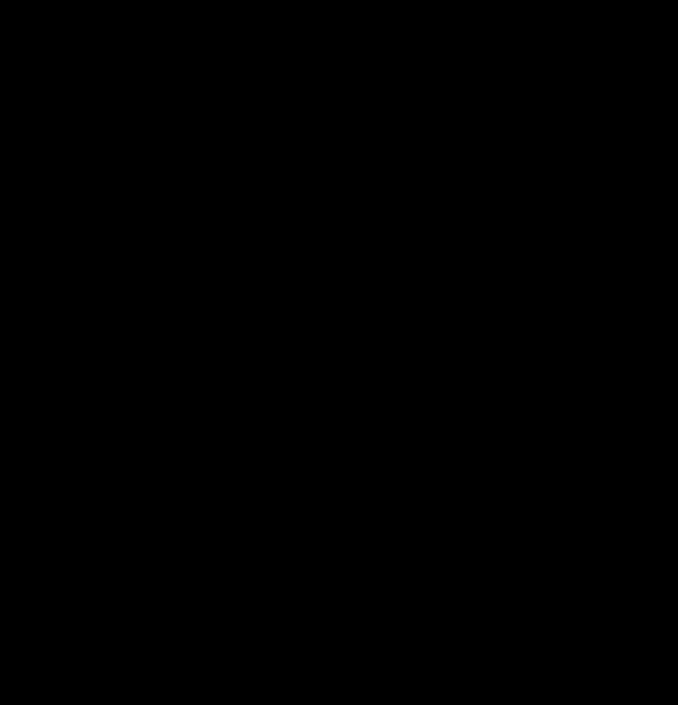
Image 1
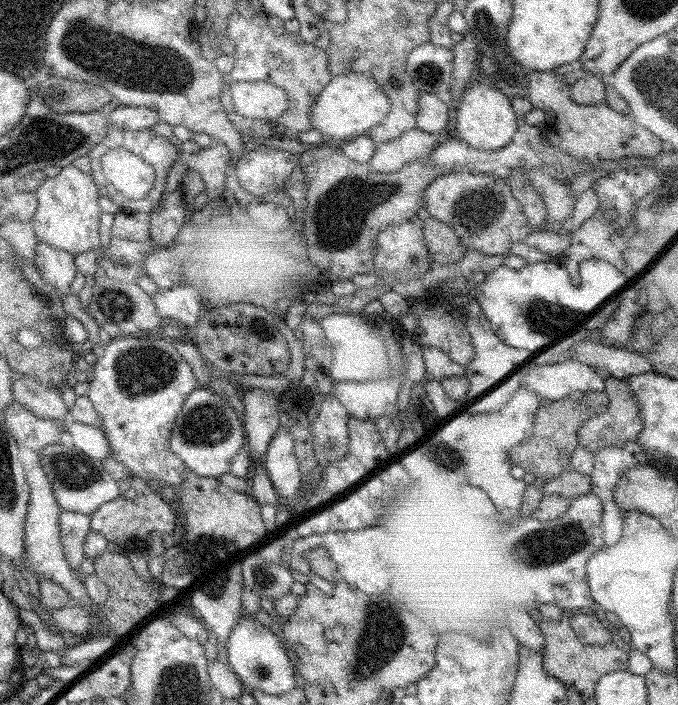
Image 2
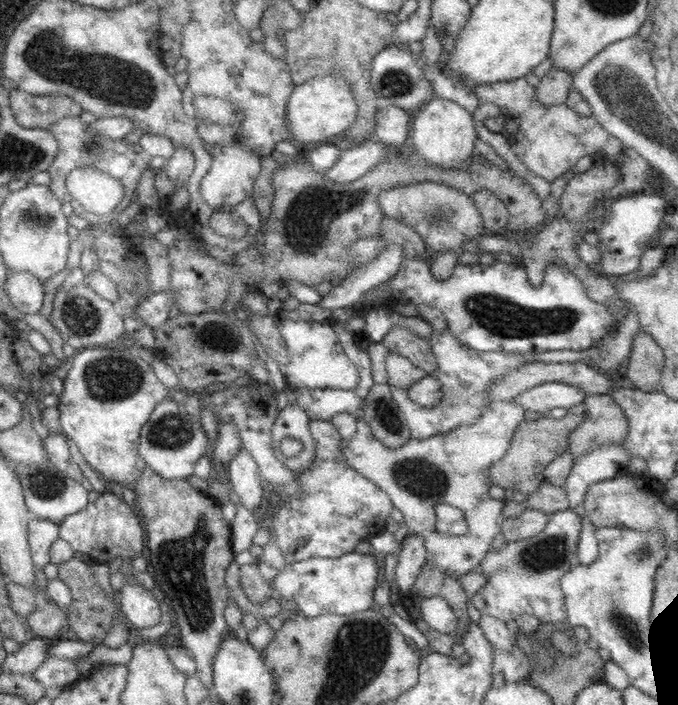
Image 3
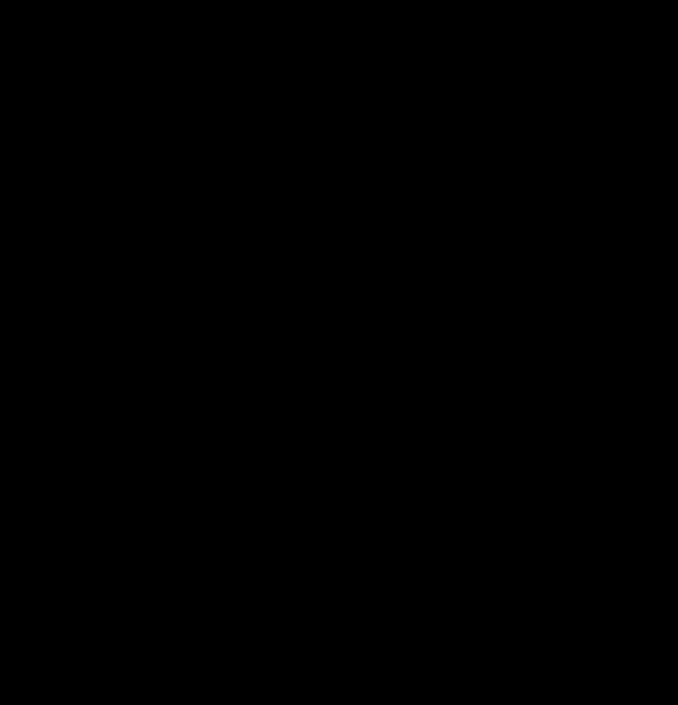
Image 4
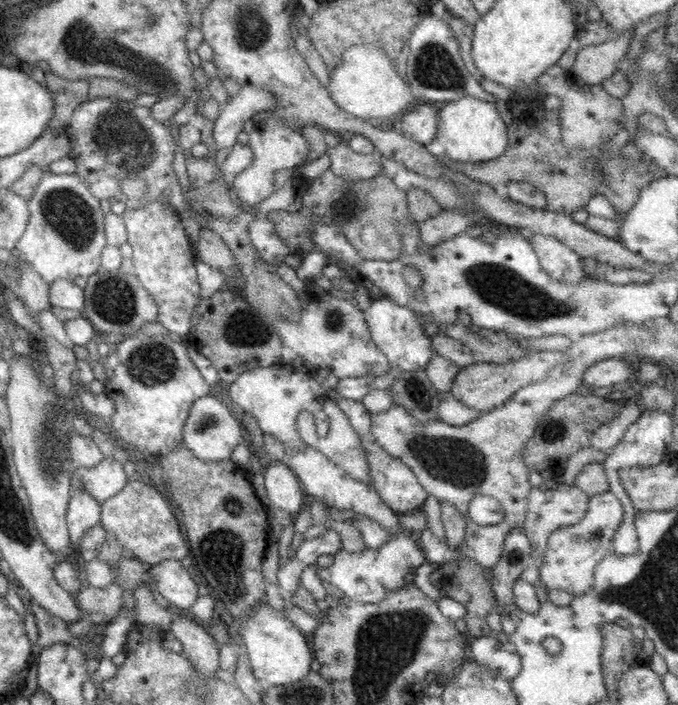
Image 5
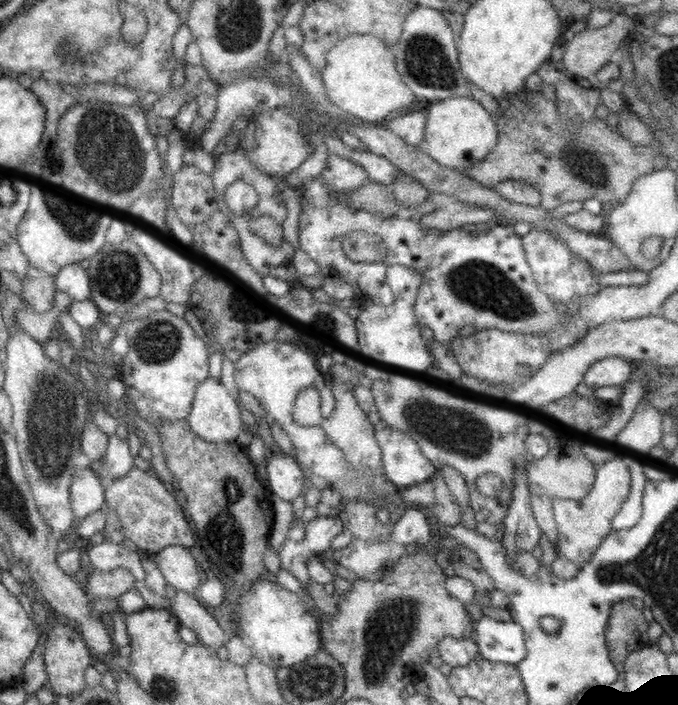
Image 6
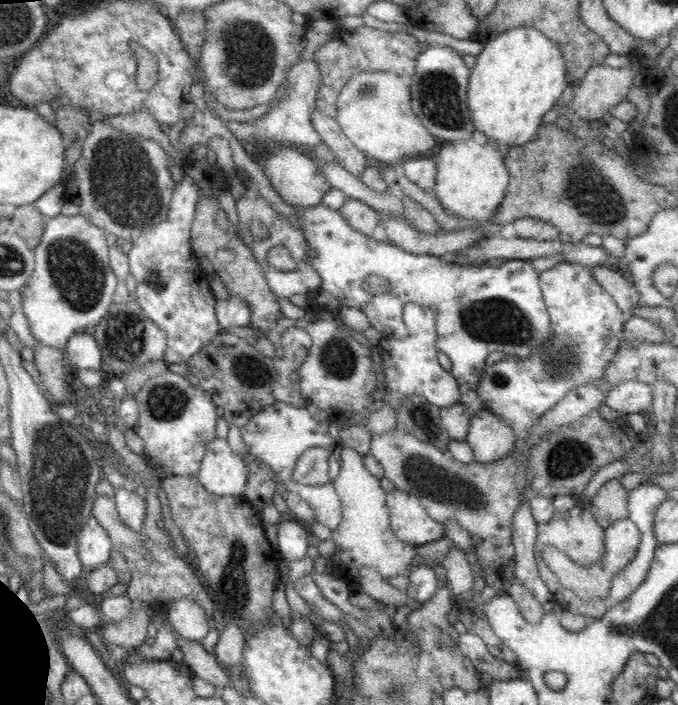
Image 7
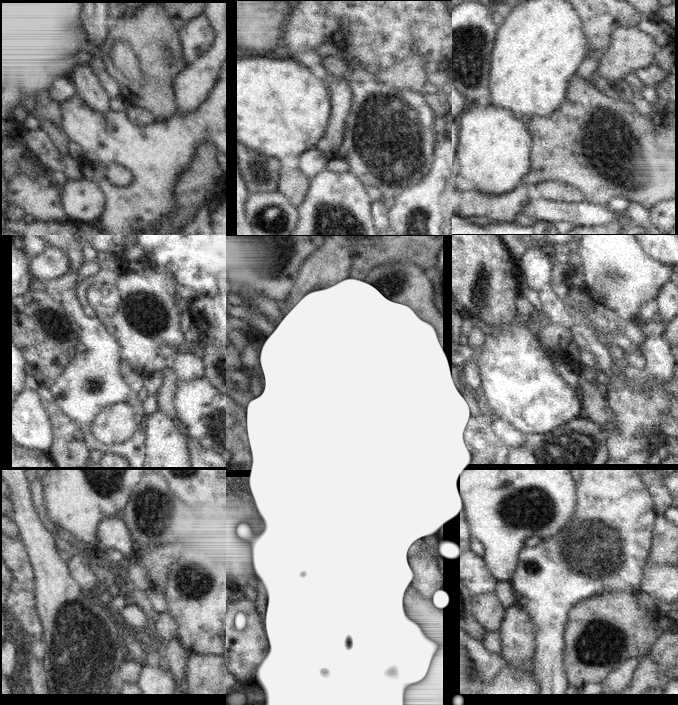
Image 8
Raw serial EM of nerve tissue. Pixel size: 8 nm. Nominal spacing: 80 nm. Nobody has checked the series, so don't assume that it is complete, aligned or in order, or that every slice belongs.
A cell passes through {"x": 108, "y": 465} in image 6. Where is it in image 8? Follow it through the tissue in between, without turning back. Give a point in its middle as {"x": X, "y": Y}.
{"x": 156, "y": 684}

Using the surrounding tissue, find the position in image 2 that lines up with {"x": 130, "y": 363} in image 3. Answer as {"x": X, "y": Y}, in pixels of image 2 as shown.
{"x": 165, "y": 352}

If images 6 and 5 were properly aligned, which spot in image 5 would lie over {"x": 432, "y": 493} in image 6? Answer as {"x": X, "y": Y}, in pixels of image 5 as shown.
{"x": 426, "y": 517}

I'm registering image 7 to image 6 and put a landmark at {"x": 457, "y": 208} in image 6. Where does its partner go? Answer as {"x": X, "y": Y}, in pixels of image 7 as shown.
{"x": 471, "y": 245}

